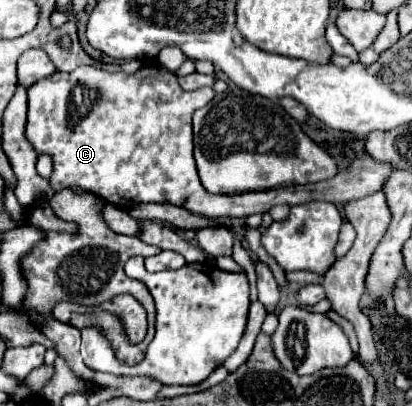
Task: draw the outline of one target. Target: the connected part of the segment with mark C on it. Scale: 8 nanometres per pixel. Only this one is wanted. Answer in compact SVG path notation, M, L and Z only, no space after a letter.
M90 65L78 67L70 73L56 71L54 75L34 83L30 87L30 117L26 125L28 141L38 153L48 153L54 159L54 173L50 185L54 191L64 187L80 187L88 193L96 193L106 203L116 205L118 209L130 211L138 203L172 203L188 209L190 213L220 219L220 217L248 217L252 213L270 211L278 203L300 205L314 199L342 205L346 201L362 199L366 195L384 191L384 185L394 171L392 163L374 161L372 157L362 157L354 161L346 171L340 171L336 177L310 185L288 185L268 191L248 191L240 195L210 195L200 179L192 157L192 113L198 107L204 107L212 101L214 89L202 87L192 93L180 89L176 75L172 75L162 65L138 69L134 75L126 73L108 73Z

